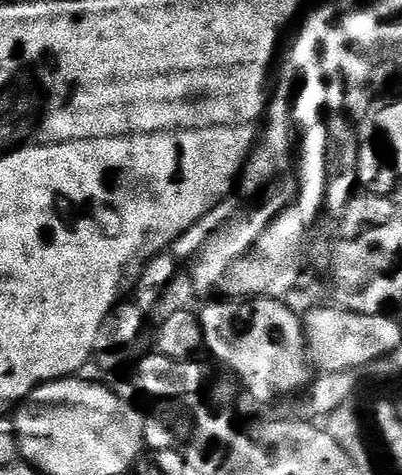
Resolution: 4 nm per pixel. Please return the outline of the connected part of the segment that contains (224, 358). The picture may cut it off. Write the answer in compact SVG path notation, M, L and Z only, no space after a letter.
M259 297L250 309L250 326L242 333L242 305L238 299L210 299L198 318L202 324L202 344L205 352L211 353L226 369L235 373L233 376L258 401L274 401L277 397L290 397L301 394L311 384L312 366L306 351L306 327L301 316L297 317L286 306L285 300L277 297Z

